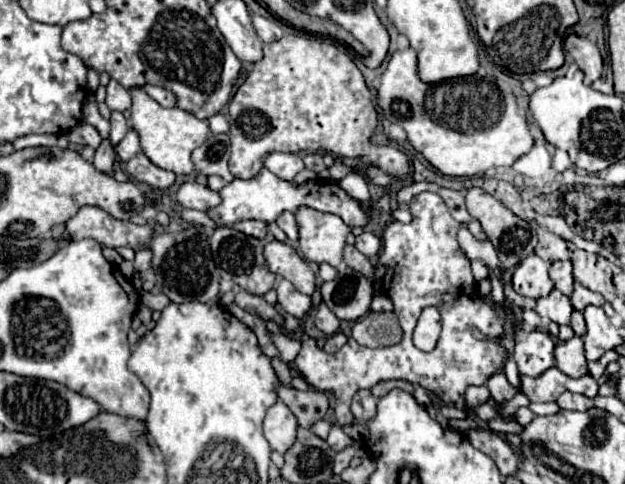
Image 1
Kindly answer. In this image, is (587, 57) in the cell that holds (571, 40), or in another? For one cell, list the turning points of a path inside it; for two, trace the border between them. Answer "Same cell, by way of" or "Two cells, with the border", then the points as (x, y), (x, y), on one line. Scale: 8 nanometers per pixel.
Same cell, by way of (583, 45)

